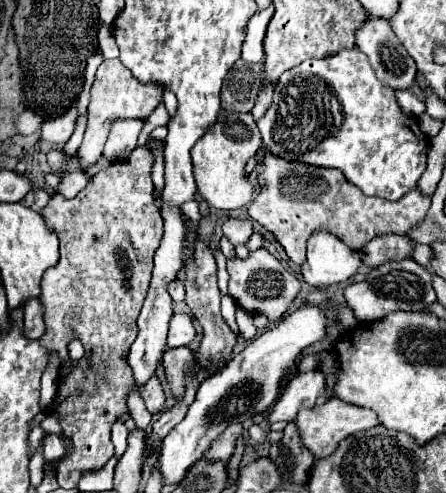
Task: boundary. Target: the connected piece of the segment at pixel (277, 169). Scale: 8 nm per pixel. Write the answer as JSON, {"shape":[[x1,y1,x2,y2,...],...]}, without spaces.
{"shape":[[266,153,260,161,258,185,260,193,248,205,248,215,276,237,290,261,296,265,304,263,306,241,314,231,330,231,350,249,358,251,378,235,408,233,426,217,426,211,430,209,430,197,424,197,418,189,412,189,398,201,366,197,336,169,312,167,300,161,284,161,272,153]]}

